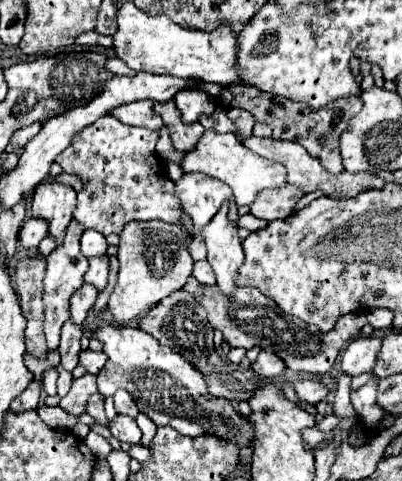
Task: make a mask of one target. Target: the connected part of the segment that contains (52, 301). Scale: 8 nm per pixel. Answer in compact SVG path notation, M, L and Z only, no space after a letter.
M72 220L68 224L68 230L66 230L66 238L64 238L64 244L60 248L56 248L48 258L48 266L46 266L46 278L44 278L44 306L46 306L46 318L44 318L44 334L46 334L46 340L48 340L48 348L54 350L58 348L58 342L60 342L60 328L62 324L70 318L70 296L74 292L78 292L78 288L82 288L84 284L84 274L88 270L88 260L82 256L80 252L80 236L86 228Z

